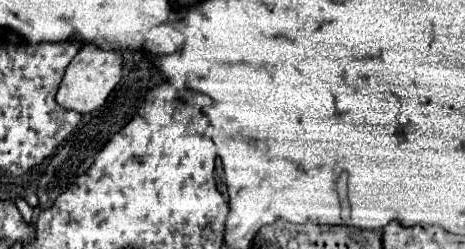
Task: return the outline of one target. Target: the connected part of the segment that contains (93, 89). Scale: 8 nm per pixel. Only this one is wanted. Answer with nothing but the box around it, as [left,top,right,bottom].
[57,44,121,114]

